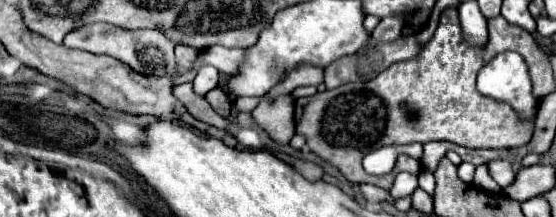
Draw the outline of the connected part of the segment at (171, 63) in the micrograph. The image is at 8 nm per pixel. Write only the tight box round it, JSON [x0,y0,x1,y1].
[65,23,197,85]

